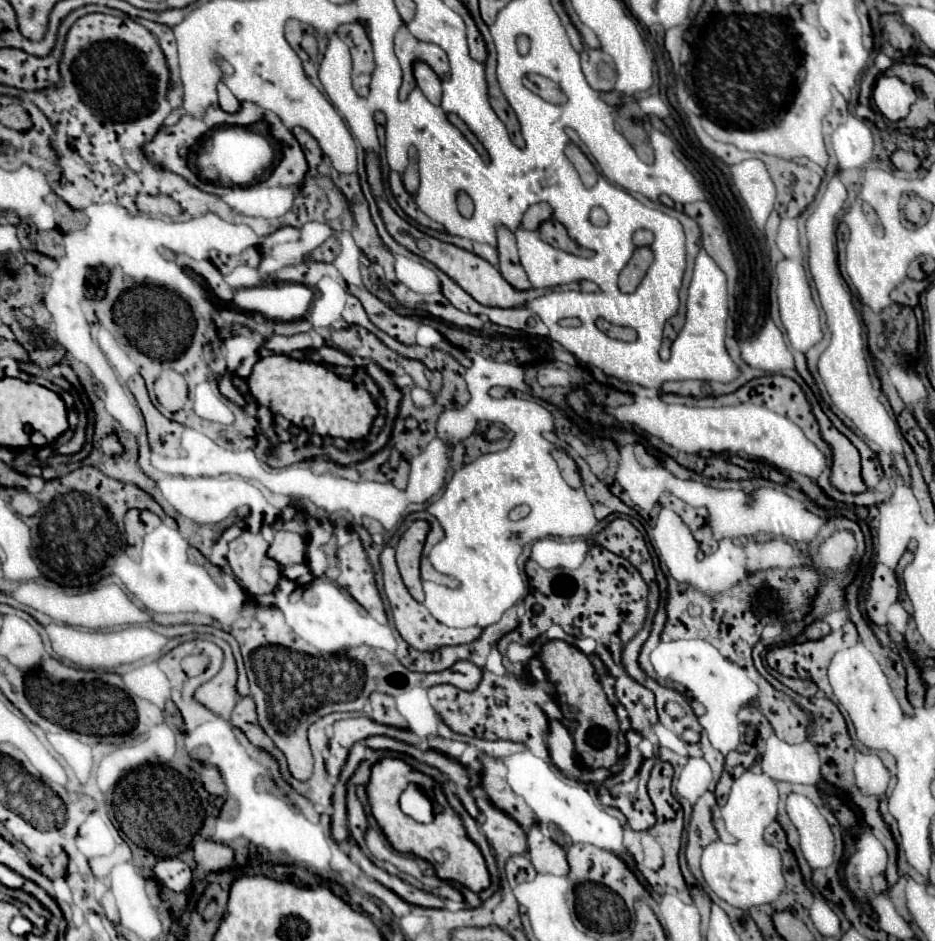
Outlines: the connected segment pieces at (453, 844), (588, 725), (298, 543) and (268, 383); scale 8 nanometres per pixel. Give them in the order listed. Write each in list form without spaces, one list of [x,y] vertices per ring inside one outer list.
[[[384,757],[372,767],[370,783],[366,787],[370,805],[372,805],[372,815],[376,817],[378,825],[384,829],[392,847],[400,853],[414,853],[426,861],[432,857],[434,847],[446,849],[448,859],[444,863],[432,861],[436,875],[440,879],[458,881],[472,891],[486,889],[490,885],[490,873],[486,869],[486,861],[484,861],[482,853],[478,851],[478,845],[472,839],[466,839],[466,829],[462,827],[462,819],[458,819],[458,813],[452,807],[448,807],[444,813],[440,813],[432,823],[418,823],[412,817],[408,817],[406,813],[402,813],[402,809],[398,805],[398,797],[406,789],[406,785],[412,781],[418,781],[418,773],[406,761],[402,761],[398,757]]]
[[[560,639],[548,641],[540,649],[540,655],[542,655],[544,669],[556,687],[554,697],[560,703],[564,717],[572,717],[578,721],[578,729],[572,733],[576,751],[592,755],[596,761],[596,769],[598,767],[610,769],[618,761],[620,721],[618,721],[616,711],[610,705],[610,701],[602,689],[600,679],[596,677],[594,665],[590,663],[590,659],[580,649],[576,649],[574,645],[566,643],[566,641],[560,641]]]
[[[278,531],[270,543],[268,557],[276,559],[280,565],[302,563],[306,551],[306,539],[294,531]]]
[[[270,355],[254,365],[248,377],[250,393],[260,405],[270,407],[272,413],[290,419],[296,425],[304,425],[304,419],[312,419],[312,431],[318,435],[342,437],[348,441],[362,439],[370,433],[370,427],[378,415],[378,405],[368,393],[366,385],[352,383],[328,371],[322,363],[298,361],[288,355]]]

